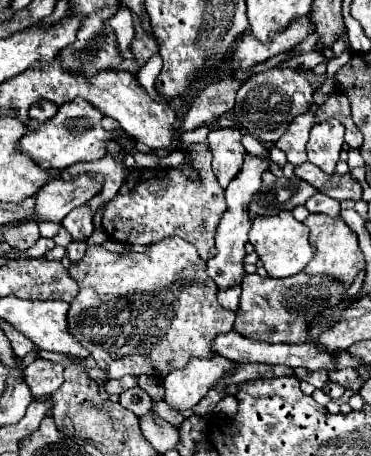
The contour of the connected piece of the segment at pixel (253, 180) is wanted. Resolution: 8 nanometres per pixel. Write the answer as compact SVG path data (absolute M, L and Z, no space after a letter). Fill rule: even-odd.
M246 154L244 160L244 168L242 172L230 182L230 186L226 188L226 202L228 202L228 210L224 212L220 224L218 224L218 232L215 234L216 256L212 260L208 260L208 274L212 276L212 280L220 286L220 288L232 288L232 286L240 286L244 280L244 244L248 242L248 228L252 226L248 220L248 202L252 200L252 196L260 190L262 184L262 172L268 170L268 160L264 158L256 158L252 154Z

